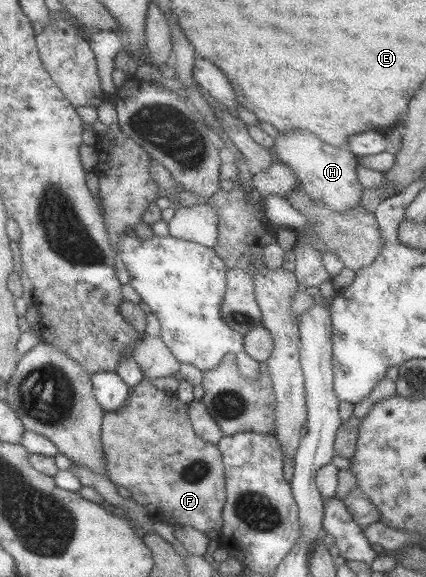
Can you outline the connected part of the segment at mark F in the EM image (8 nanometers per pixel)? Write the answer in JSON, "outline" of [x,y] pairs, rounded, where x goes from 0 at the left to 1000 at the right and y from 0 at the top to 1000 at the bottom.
{"outline":[[[347,657],[308,671],[291,700],[272,714],[244,718],[239,778],[249,792],[251,828],[300,847],[308,867],[345,879],[364,901],[448,912],[481,924],[502,917],[519,922],[521,886],[533,867],[526,801],[507,771],[479,766],[455,750],[444,700],[423,695],[411,679],[373,676]]]}

